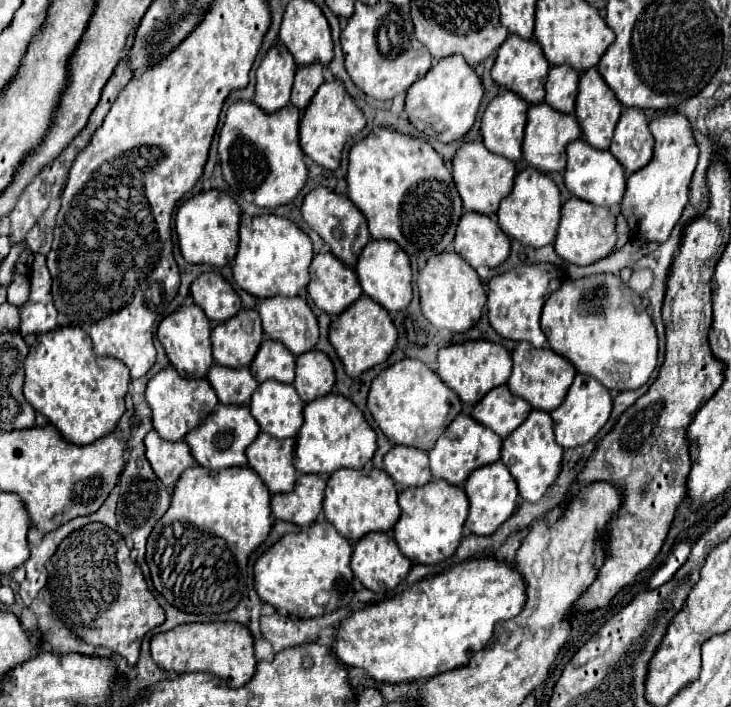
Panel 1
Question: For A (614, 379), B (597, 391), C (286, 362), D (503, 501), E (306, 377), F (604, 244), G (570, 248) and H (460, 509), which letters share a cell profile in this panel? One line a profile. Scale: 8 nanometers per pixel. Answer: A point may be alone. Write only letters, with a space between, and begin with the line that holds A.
A
B
C
D
E
F G
H

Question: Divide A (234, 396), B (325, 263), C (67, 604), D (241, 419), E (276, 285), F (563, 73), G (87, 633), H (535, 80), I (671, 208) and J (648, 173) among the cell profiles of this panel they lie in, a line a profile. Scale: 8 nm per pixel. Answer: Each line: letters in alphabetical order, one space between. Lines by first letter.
A
B
C G
D
E
F
H
I J

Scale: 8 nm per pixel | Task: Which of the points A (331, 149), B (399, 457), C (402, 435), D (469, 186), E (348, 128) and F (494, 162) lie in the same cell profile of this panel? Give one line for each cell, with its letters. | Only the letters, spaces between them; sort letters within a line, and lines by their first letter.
A E
B
C
D F

